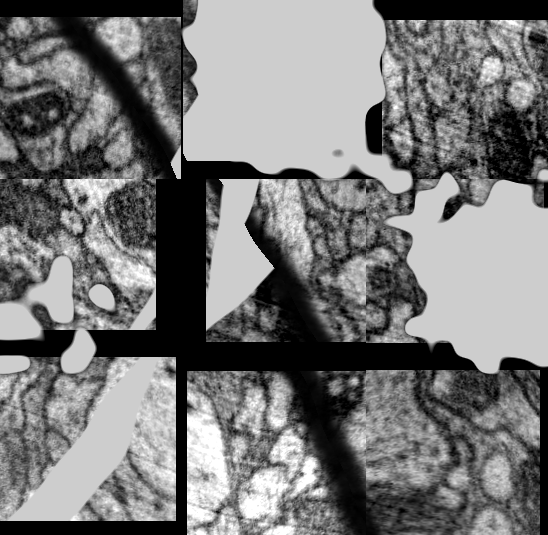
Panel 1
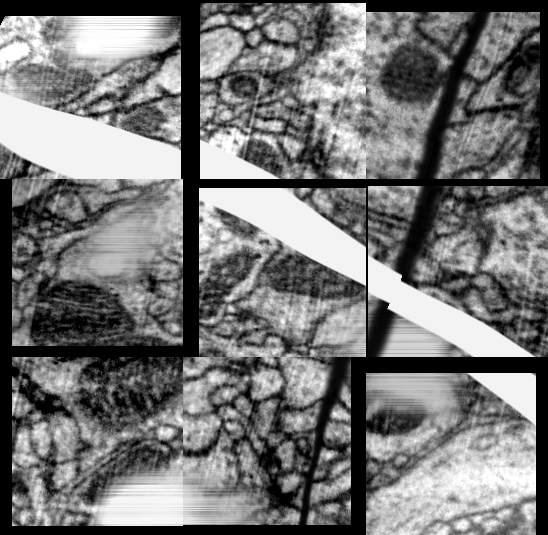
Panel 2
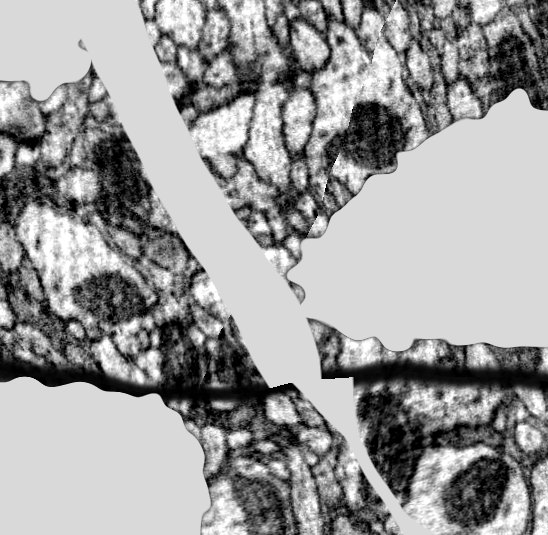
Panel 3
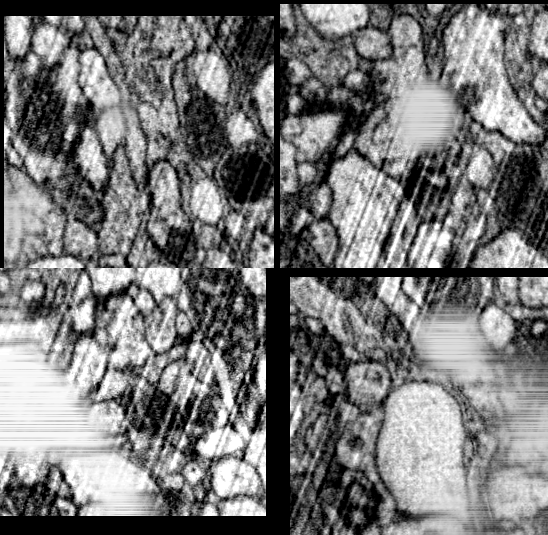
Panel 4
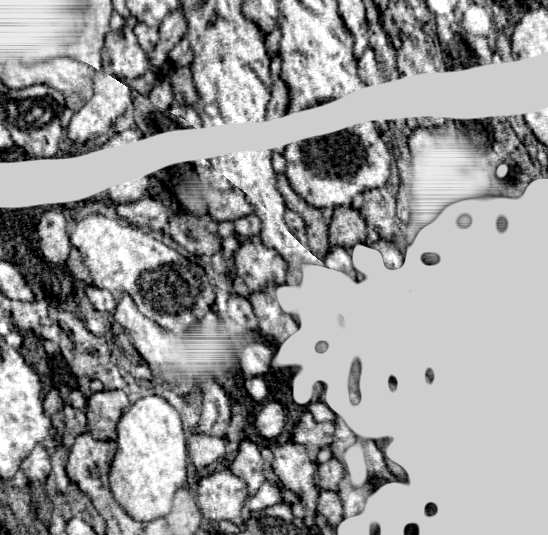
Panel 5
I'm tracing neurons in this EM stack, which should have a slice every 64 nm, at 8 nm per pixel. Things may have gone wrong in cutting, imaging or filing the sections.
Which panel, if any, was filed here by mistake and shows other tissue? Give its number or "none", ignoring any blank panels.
2

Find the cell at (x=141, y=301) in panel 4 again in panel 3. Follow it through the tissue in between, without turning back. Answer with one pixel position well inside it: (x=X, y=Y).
(x=193, y=65)

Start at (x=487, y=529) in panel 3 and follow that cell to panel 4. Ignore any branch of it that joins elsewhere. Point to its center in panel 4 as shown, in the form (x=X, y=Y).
(x=432, y=246)

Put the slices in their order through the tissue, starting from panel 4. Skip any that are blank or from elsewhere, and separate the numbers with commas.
4, 1, 5, 3

